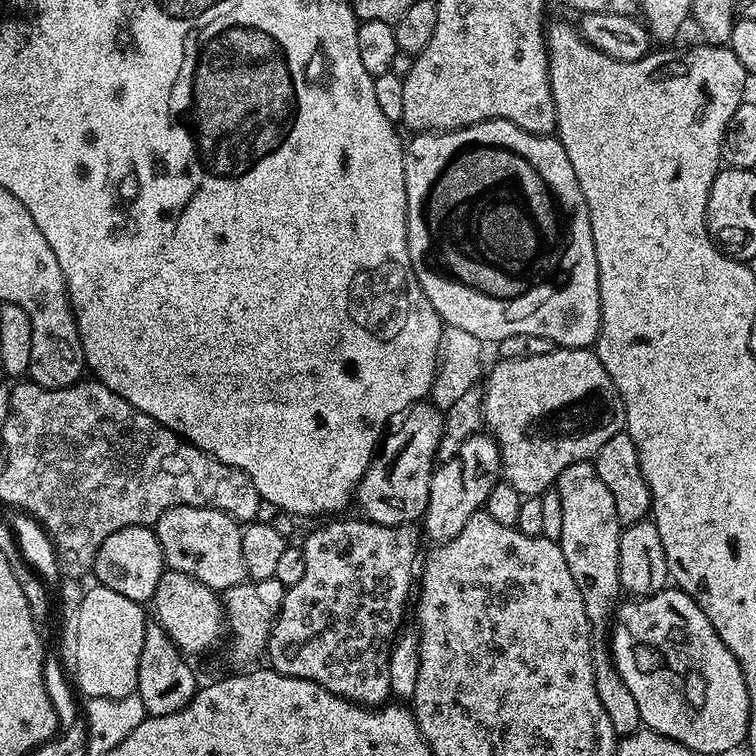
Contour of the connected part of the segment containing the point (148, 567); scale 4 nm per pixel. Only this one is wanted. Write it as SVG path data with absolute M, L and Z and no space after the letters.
M139 524L114 530L98 550L92 563L95 583L102 588L118 590L125 598L141 602L151 601L154 590L158 590L158 578L166 570L162 546L151 527Z

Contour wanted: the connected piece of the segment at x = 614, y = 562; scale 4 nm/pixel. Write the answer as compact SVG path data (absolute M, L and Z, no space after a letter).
M587 460L566 466L566 470L558 474L554 490L558 498L562 498L562 534L558 541L562 558L566 558L566 566L570 566L570 575L578 585L578 594L582 594L582 606L586 606L586 618L592 628L594 686L598 690L602 710L606 710L610 718L610 726L614 726L617 737L623 738L639 732L642 725L638 702L634 702L630 690L626 690L626 682L622 682L612 662L610 640L605 635L622 600L618 574L618 542L622 525L618 509L614 507L614 497L609 488L603 484L602 478L598 478L595 463Z

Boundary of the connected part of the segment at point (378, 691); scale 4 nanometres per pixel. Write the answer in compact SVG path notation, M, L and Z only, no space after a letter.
M332 518L321 528L316 528L308 537L302 541L304 549L304 557L306 558L306 574L302 574L299 582L294 582L287 589L288 592L281 602L280 608L275 613L272 621L272 629L270 630L270 638L268 639L268 650L266 653L267 663L273 672L281 672L284 676L297 676L303 680L314 682L318 686L322 686L326 690L330 690L330 694L346 698L355 704L365 706L380 706L392 696L390 690L390 650L395 642L398 633L401 631L400 619L404 616L404 603L408 600L408 587L414 584L414 569L416 564L416 547L422 541L422 532L416 524L399 524L398 526L382 526L374 524L371 520L357 518L357 520L340 520L344 518Z

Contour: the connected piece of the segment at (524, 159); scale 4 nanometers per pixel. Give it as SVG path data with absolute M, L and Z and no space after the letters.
M483 120L453 132L422 132L411 137L404 149L406 174L406 238L410 262L428 301L434 306L447 327L466 330L483 342L498 342L514 334L534 334L550 338L561 348L592 348L600 329L600 287L598 286L598 258L594 254L594 234L590 230L590 214L582 186L566 158L566 150L555 135L539 136L522 130L509 120Z

